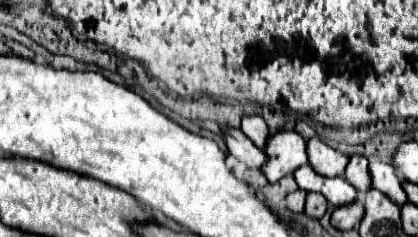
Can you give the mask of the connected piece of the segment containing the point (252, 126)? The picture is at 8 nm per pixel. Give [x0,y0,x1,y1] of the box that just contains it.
[241,115,271,149]

